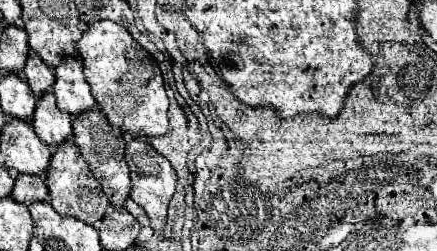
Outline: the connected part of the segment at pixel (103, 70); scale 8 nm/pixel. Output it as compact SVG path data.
M113 20L91 22L75 48L83 60L83 74L93 98L113 126L141 136L163 136L167 132L169 100L159 66L153 56L133 40L127 28Z

